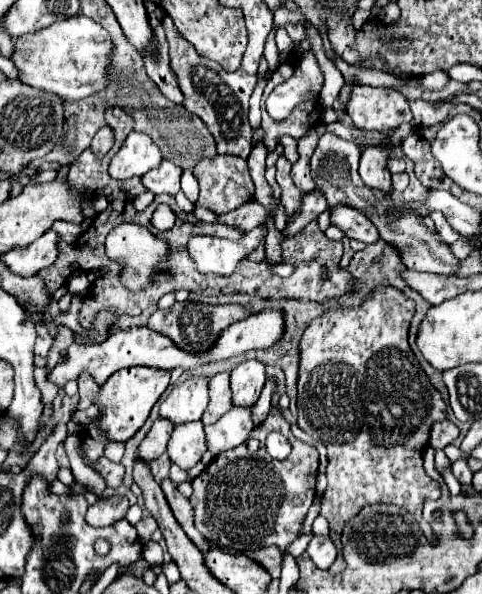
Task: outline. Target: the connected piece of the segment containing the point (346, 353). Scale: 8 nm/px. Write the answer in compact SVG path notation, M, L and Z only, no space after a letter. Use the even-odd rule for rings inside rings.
M379 287L361 307L355 307L355 309L337 309L337 311L327 311L321 319L315 319L309 329L305 331L303 339L301 339L301 367L299 367L299 395L297 395L297 407L299 407L299 427L303 431L309 431L313 433L315 437L319 437L325 447L327 447L327 459L329 459L329 465L327 465L327 489L323 493L323 499L321 499L321 515L329 521L331 529L335 533L341 535L345 523L349 519L353 519L363 507L367 505L375 505L375 503L389 503L395 504L399 507L403 507L405 511L411 513L419 521L423 533L427 537L433 537L431 533L431 527L427 525L422 517L423 505L425 505L425 499L439 499L441 495L441 487L439 483L435 483L423 469L423 449L427 447L429 443L429 433L431 433L431 425L437 423L437 421L443 421L445 419L445 413L447 413L447 405L441 397L441 393L431 385L431 381L427 379L425 371L421 369L415 353L411 351L409 347L409 325L411 325L411 319L415 315L415 301L405 297L399 289L395 287Z

